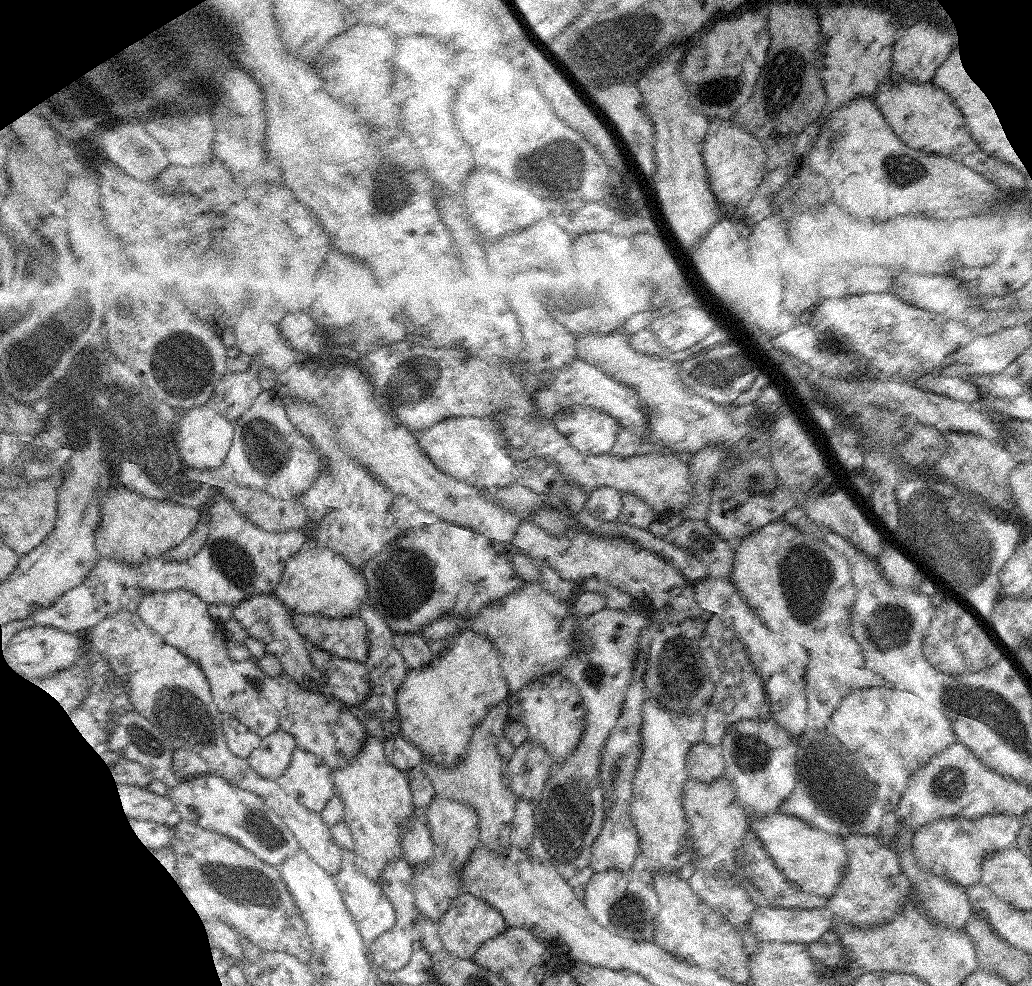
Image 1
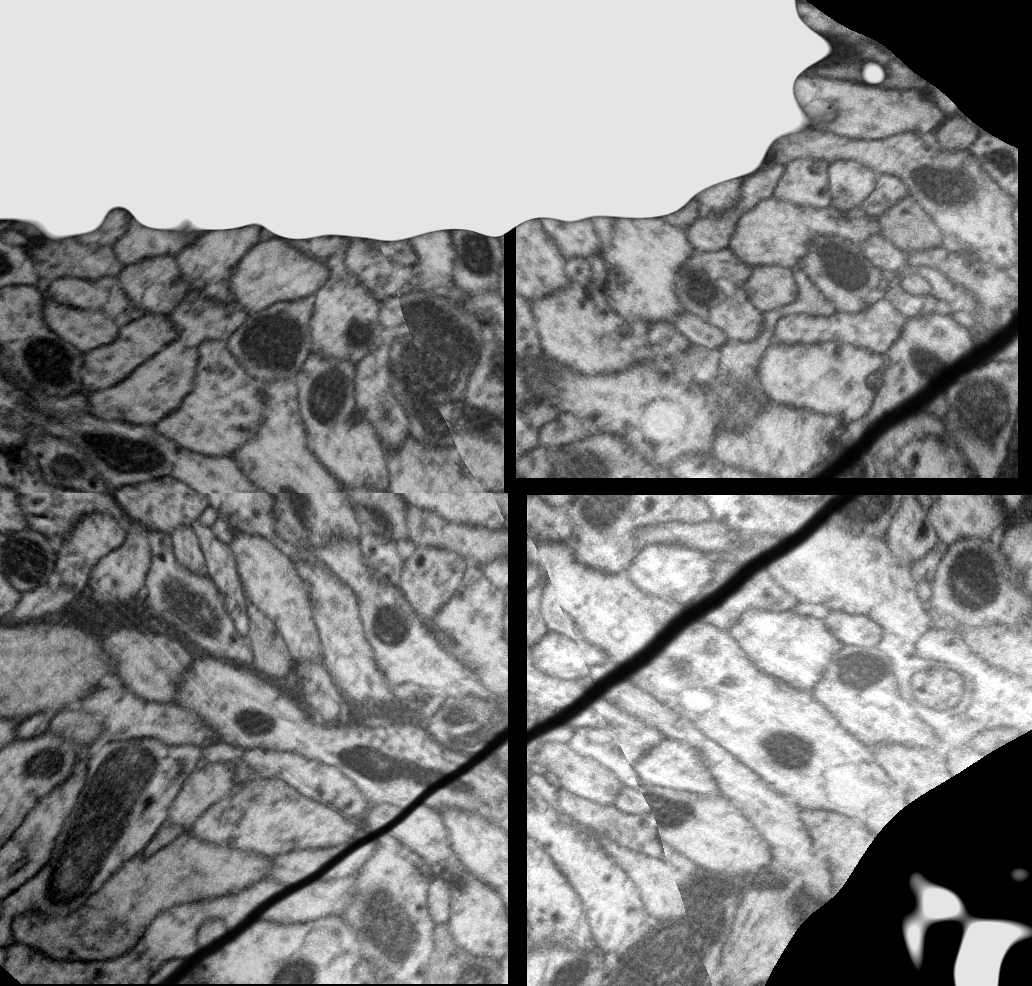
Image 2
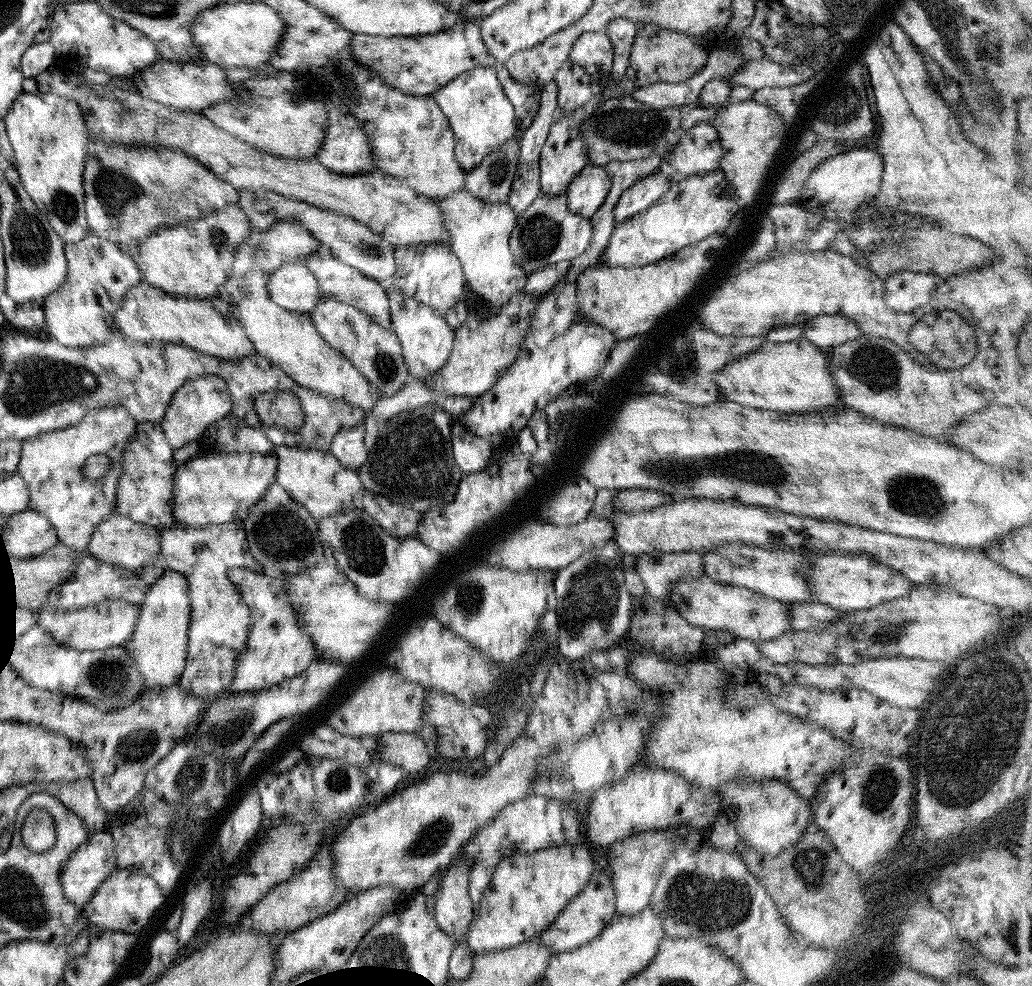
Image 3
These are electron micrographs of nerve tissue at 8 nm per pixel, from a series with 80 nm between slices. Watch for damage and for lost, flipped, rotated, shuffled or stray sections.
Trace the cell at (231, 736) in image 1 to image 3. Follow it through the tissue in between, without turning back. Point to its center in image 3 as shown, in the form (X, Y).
(621, 32)

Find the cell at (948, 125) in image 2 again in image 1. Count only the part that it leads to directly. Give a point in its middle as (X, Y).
(187, 764)

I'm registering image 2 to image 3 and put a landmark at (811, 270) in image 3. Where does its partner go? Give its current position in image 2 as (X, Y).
(891, 576)

